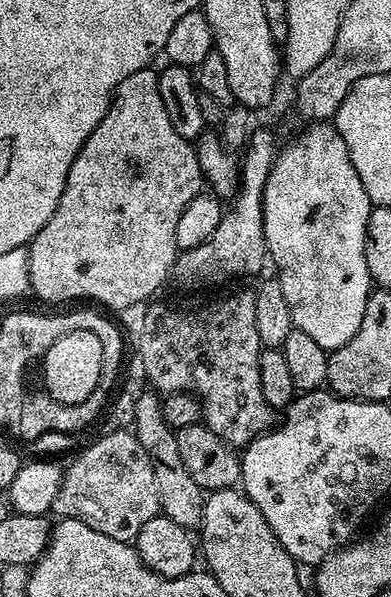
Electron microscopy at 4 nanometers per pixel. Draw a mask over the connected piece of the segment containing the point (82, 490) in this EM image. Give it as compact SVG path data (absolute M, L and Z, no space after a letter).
M109 429L105 433L66 466L51 513L60 518L77 518L106 536L114 536L114 540L131 543L142 524L160 514L154 468L146 448L142 448L131 429Z

